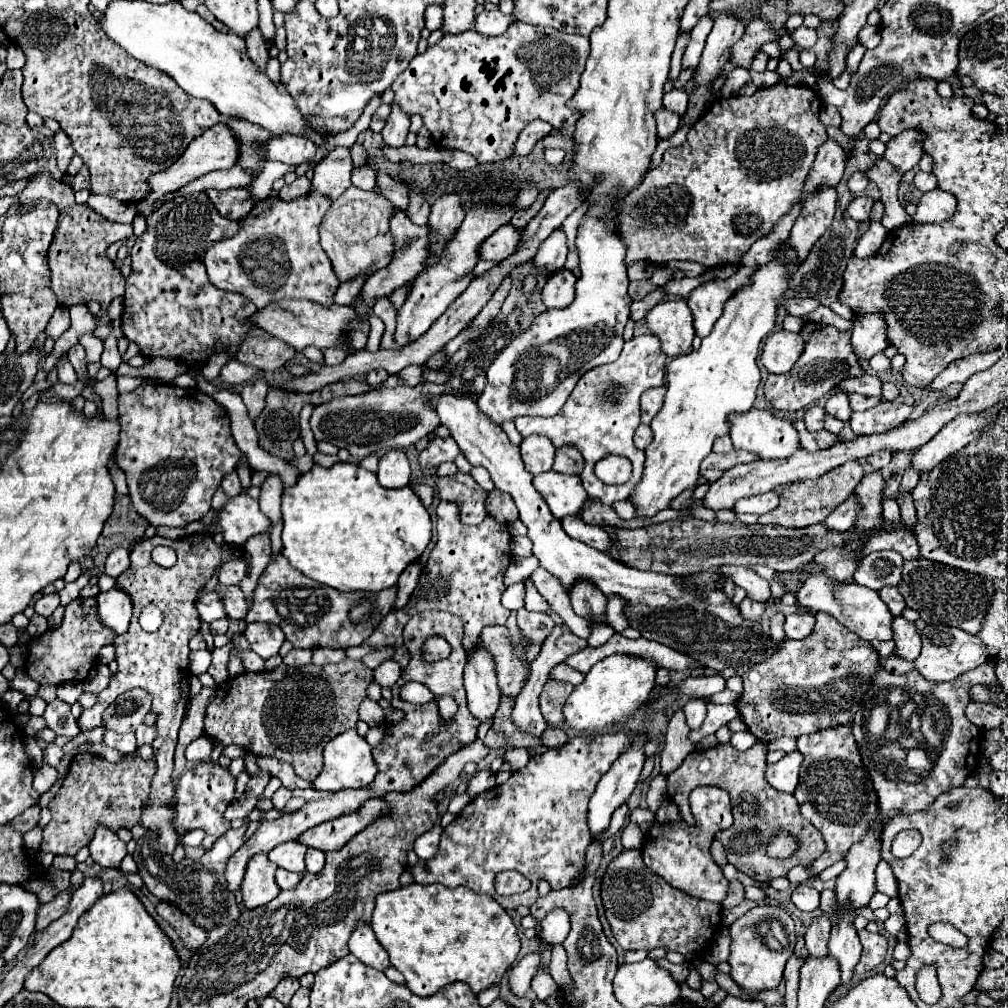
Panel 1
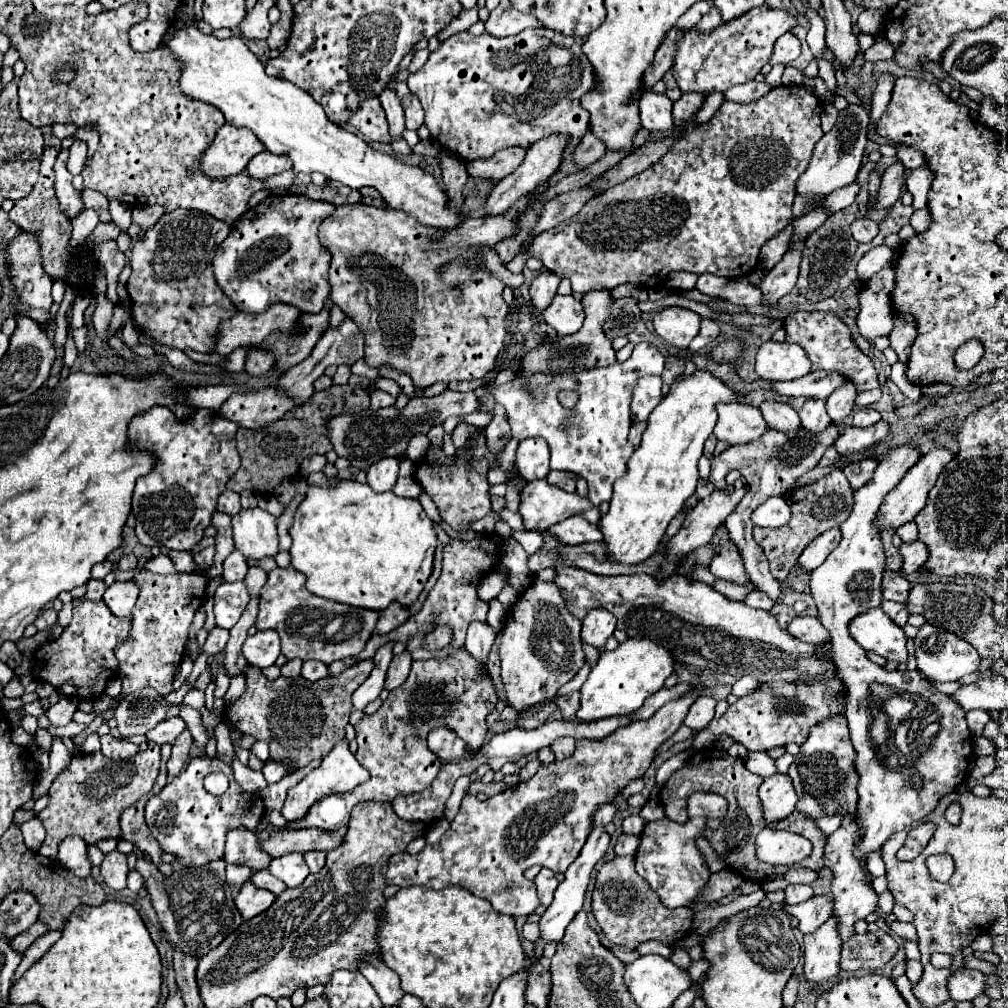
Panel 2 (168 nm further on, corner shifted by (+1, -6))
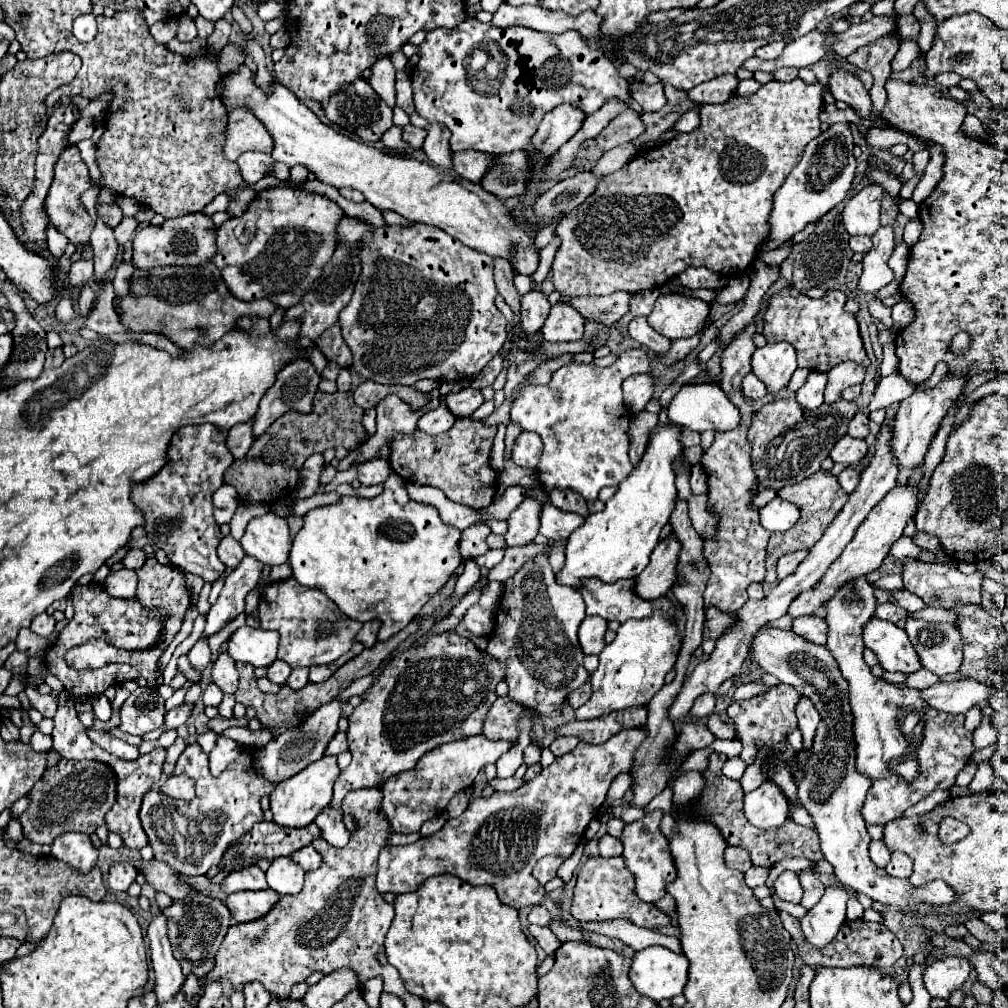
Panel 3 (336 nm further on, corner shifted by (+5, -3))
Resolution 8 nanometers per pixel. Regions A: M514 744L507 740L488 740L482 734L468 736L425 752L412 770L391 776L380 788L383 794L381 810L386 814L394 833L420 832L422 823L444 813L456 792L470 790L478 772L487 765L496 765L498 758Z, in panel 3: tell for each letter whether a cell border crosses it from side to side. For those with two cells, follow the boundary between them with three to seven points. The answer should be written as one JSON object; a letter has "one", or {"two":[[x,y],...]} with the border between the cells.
{"A":"one"}

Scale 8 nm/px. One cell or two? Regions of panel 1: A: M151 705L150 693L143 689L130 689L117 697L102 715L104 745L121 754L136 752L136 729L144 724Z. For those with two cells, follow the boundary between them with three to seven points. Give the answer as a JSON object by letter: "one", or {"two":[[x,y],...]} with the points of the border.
{"A":{"two":[[105,731],[112,729],[120,733],[135,732]]}}

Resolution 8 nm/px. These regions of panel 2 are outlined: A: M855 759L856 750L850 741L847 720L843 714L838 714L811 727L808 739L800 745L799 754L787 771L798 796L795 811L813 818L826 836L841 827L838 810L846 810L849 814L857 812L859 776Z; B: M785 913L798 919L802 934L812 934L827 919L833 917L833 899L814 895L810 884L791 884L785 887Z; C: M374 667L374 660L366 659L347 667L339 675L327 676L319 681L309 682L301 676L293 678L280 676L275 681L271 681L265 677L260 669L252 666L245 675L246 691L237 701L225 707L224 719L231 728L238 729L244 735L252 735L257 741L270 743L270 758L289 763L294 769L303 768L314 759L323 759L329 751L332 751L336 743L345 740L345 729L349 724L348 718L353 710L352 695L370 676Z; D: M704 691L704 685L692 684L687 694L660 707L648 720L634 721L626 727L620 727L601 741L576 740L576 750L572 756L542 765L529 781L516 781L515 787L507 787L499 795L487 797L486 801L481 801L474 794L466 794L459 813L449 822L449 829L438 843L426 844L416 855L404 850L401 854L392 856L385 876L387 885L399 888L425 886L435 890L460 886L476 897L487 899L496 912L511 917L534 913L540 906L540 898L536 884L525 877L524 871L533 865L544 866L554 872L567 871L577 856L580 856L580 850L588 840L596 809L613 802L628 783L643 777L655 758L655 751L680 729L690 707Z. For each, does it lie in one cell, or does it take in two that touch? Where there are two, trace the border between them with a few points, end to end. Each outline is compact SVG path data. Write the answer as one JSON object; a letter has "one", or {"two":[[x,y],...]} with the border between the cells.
{"A":"one","B":{"two":[[813,896],[799,903],[785,904]]},"C":"one","D":"one"}

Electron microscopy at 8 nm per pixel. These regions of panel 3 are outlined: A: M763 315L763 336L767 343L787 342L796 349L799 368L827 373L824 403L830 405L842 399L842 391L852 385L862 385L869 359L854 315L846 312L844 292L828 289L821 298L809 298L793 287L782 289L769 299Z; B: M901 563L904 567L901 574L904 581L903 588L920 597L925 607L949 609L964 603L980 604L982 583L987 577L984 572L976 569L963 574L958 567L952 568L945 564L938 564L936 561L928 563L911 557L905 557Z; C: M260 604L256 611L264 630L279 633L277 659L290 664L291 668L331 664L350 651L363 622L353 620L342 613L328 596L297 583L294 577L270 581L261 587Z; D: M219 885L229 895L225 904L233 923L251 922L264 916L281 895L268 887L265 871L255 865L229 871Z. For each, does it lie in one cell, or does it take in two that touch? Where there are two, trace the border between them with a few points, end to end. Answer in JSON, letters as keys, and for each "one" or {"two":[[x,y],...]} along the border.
{"A":{"two":[[865,369],[858,363],[846,360],[836,364],[827,373]]},"B":"one","C":"one","D":{"two":[[268,888],[257,890],[244,889],[234,891],[229,895]]}}

